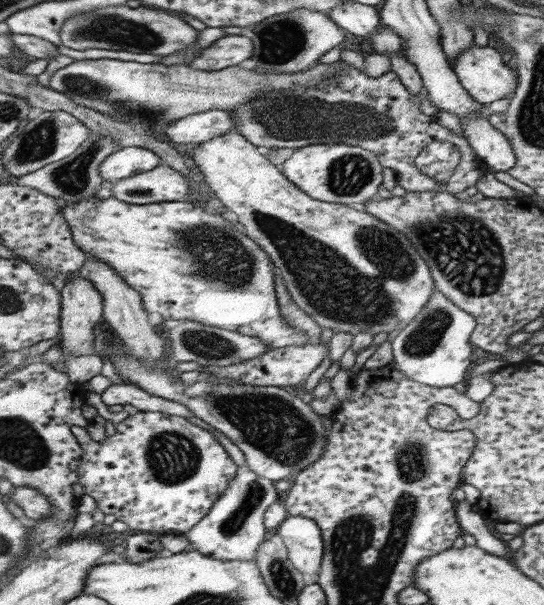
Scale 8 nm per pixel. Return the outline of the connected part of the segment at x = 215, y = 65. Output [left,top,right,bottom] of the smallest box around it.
[193,35,255,70]

